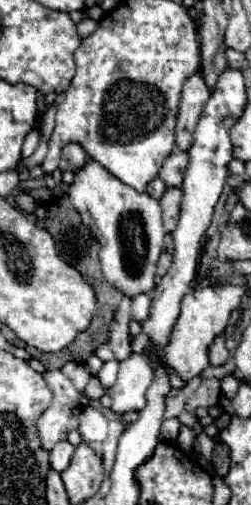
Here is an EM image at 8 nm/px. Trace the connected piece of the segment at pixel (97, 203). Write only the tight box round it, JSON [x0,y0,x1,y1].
[68,159,164,297]

